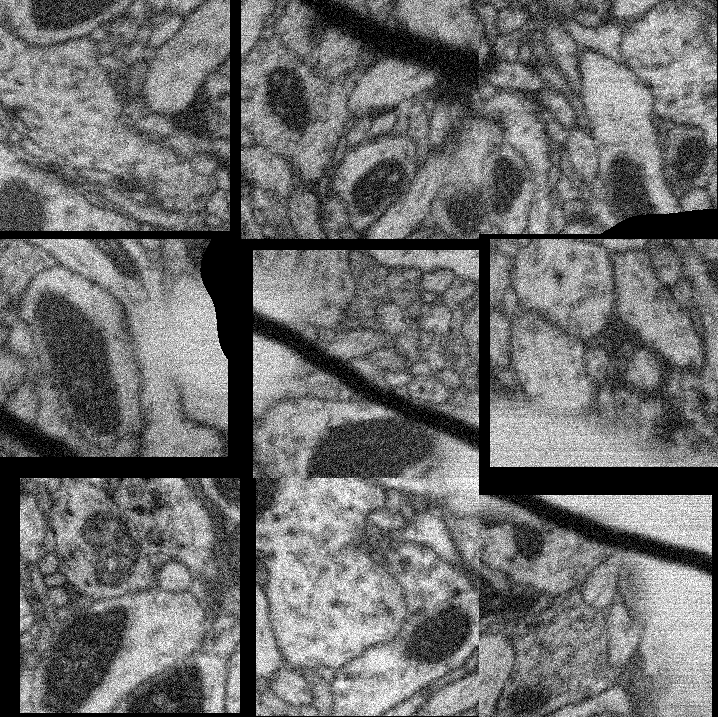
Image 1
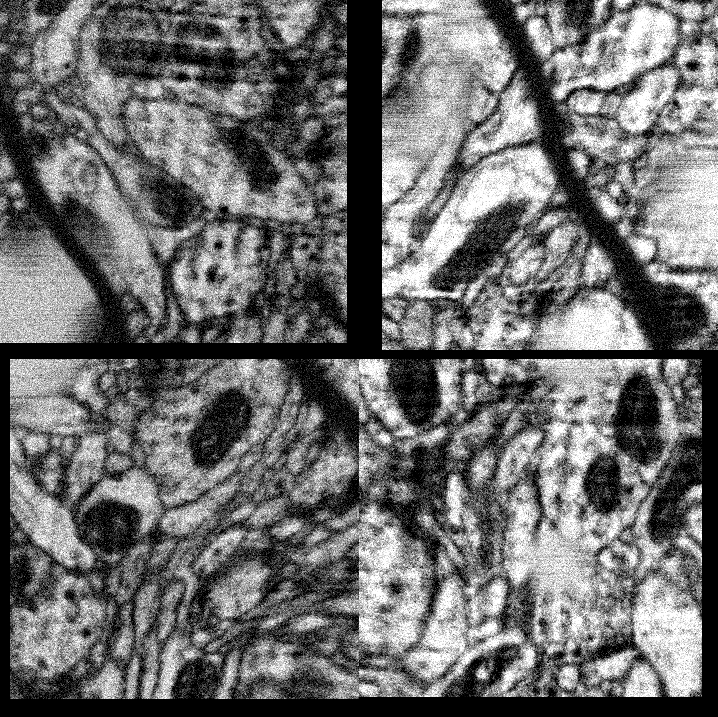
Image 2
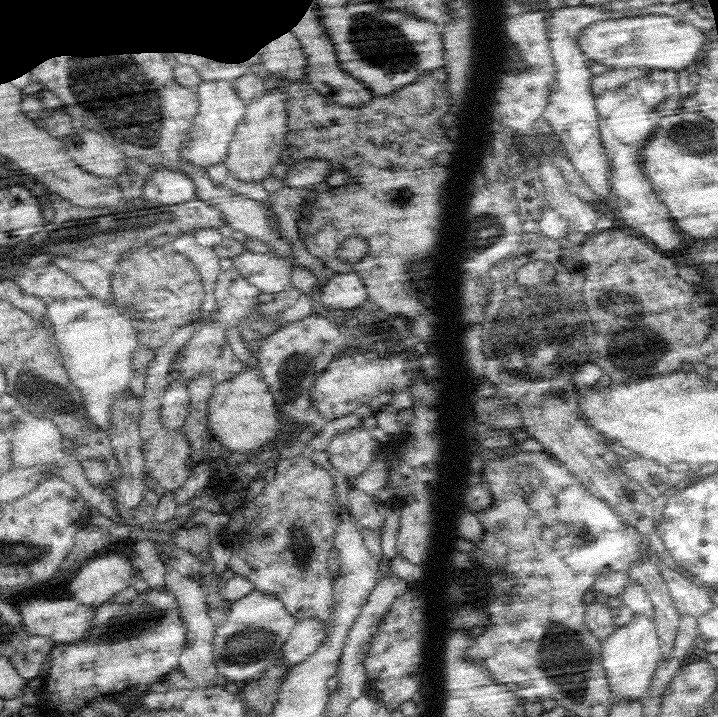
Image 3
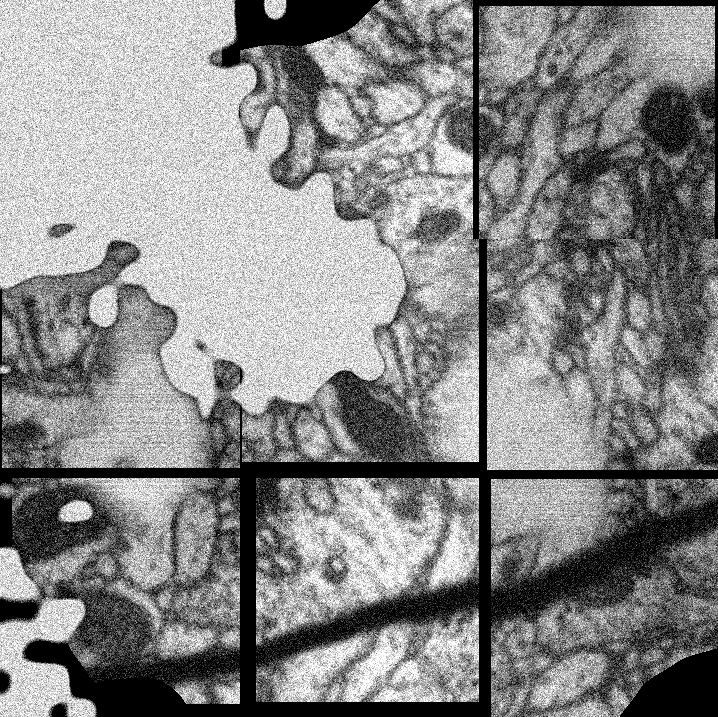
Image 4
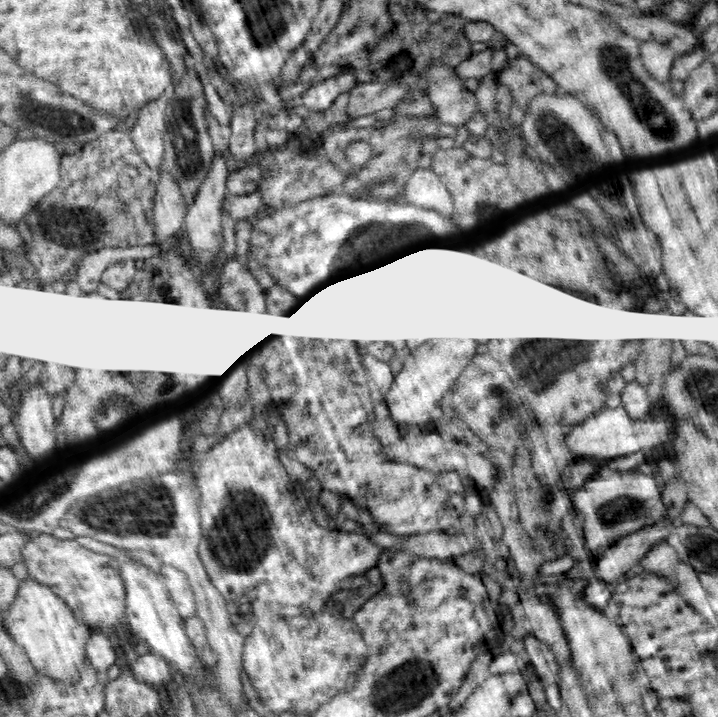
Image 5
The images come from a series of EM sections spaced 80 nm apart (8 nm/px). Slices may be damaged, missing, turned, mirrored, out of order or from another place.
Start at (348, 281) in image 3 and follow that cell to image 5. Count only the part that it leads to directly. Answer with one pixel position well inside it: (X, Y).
(423, 188)

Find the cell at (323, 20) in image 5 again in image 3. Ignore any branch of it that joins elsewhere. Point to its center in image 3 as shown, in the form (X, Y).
(283, 57)

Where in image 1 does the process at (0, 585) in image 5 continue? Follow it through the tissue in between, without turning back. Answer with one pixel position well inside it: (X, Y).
(497, 345)

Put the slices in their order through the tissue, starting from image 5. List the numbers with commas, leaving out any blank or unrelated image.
5, 1, 2, 4, 3

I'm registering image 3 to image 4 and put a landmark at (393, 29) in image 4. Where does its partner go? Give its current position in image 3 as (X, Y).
(98, 688)

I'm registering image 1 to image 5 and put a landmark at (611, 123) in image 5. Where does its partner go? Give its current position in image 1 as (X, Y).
(98, 282)

